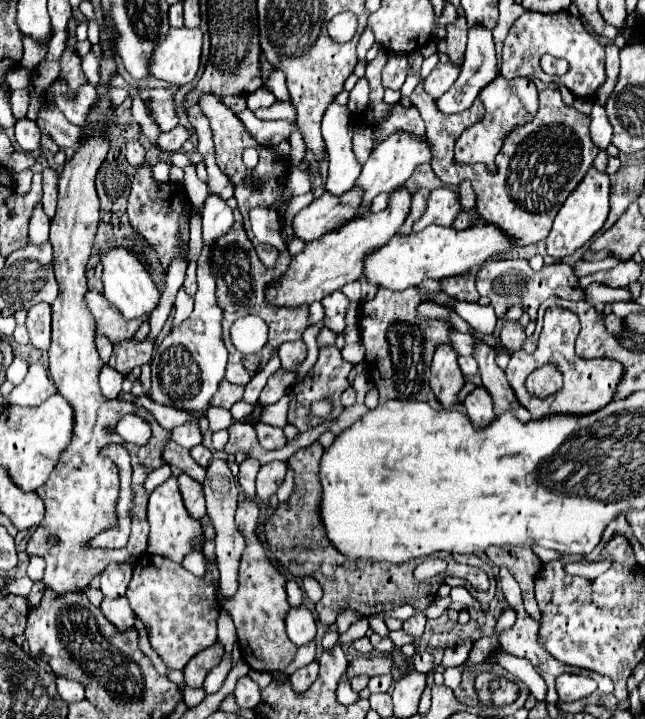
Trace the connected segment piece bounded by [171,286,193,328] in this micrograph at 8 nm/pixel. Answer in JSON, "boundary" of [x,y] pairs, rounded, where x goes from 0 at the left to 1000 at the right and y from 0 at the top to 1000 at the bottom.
{"boundary":[[[281,398],[274,406],[274,414],[271,414],[271,439],[268,439],[265,456],[274,456],[296,434],[299,434],[299,414],[287,406],[287,398]]]}

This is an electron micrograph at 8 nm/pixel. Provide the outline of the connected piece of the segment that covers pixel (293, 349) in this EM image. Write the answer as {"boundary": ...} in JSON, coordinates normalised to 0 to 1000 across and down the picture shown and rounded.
{"boundary":[[[470,473],[460,476],[442,476],[433,484],[433,498],[436,498],[436,512],[439,515],[460,515],[467,509],[467,503],[476,495],[476,484],[470,478]]]}

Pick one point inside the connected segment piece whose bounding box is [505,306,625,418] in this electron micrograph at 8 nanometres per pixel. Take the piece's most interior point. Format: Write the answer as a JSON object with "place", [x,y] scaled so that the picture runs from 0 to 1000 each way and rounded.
{"place":[912,535]}

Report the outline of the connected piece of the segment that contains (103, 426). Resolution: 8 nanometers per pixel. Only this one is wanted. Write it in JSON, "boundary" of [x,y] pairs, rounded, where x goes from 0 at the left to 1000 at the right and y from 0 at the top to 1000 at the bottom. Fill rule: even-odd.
{"boundary":[[[135,178],[138,189],[119,206],[116,217],[101,228],[95,248],[91,248],[91,284],[88,298],[79,306],[79,342],[82,342],[82,373],[91,395],[91,414],[82,420],[82,467],[76,481],[76,517],[82,523],[85,540],[91,548],[98,548],[113,570],[116,570],[116,604],[98,634],[91,637],[82,659],[76,668],[57,679],[57,687],[70,698],[70,720],[51,740],[42,768],[60,771],[70,776],[73,790],[67,809],[73,818],[82,818],[88,826],[110,823],[132,818],[147,798],[157,798],[172,782],[194,782],[203,773],[216,773],[228,765],[231,729],[225,723],[228,718],[228,701],[231,688],[222,682],[222,668],[228,661],[253,648],[253,623],[256,615],[262,615],[265,601],[247,592],[240,579],[212,565],[200,556],[163,556],[157,551],[153,540],[153,515],[160,512],[160,503],[153,498],[153,490],[147,484],[147,445],[138,437],[129,412],[135,406],[135,387],[132,387],[132,370],[141,356],[150,312],[153,312],[153,275],[147,267],[147,242],[157,225],[163,223],[163,214],[169,209],[166,186],[157,181]],[[209,573],[219,581],[225,581],[237,595],[237,609],[228,620],[197,618],[181,604],[166,604],[166,595],[178,592],[194,576]],[[184,615],[197,620],[203,631],[206,659],[203,665],[203,682],[206,682],[206,704],[203,704],[203,745],[194,762],[175,768],[141,768],[141,762],[132,762],[132,757],[153,740],[166,737],[178,729],[178,695],[184,684],[184,659],[181,648],[153,634],[153,626],[169,618]],[[85,743],[91,748],[91,759],[76,759],[73,745]]]}

